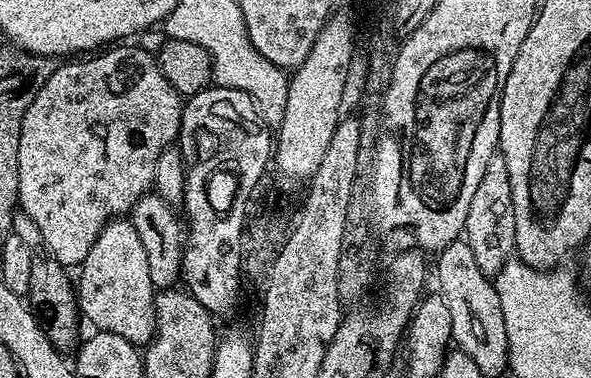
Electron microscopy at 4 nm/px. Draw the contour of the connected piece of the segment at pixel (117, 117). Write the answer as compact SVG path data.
M118 44L113 48L103 49L101 52L87 57L90 58L87 62L66 60L61 64L55 65L52 76L48 76L44 88L40 88L40 92L36 92L36 100L32 100L32 104L24 116L24 124L20 128L20 188L18 189L18 205L22 212L32 218L33 223L40 230L43 236L45 253L57 260L61 266L67 268L81 266L84 256L88 256L88 248L92 248L96 236L100 236L102 229L109 222L113 222L115 218L129 215L136 203L145 194L151 193L158 159L165 150L173 147L178 140L184 105L183 95L178 94L176 88L172 88L172 84L168 84L168 80L164 80L164 74L160 72L157 57L153 53L149 54L148 51L141 50L138 46L130 45L134 44Z

